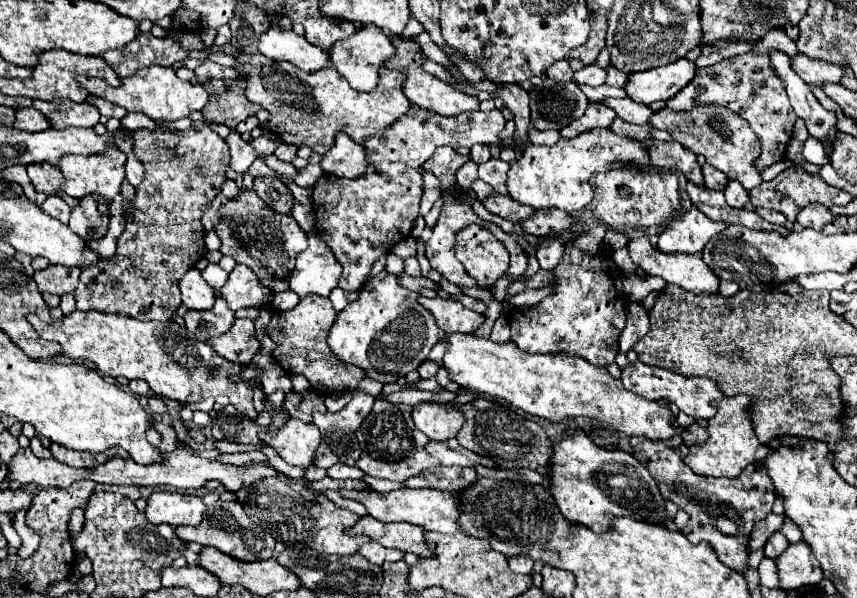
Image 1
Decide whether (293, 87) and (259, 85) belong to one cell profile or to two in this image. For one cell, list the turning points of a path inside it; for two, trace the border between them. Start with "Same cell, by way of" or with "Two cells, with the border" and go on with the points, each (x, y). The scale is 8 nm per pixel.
Same cell, by way of (261, 95)

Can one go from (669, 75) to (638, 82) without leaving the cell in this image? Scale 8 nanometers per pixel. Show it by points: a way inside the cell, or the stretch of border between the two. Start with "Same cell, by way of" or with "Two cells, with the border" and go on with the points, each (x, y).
Same cell, by way of (652, 80)

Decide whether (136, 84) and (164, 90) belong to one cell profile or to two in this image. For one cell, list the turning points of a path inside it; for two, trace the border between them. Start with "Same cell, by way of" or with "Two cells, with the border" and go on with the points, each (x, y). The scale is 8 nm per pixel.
Same cell, by way of (150, 86)

